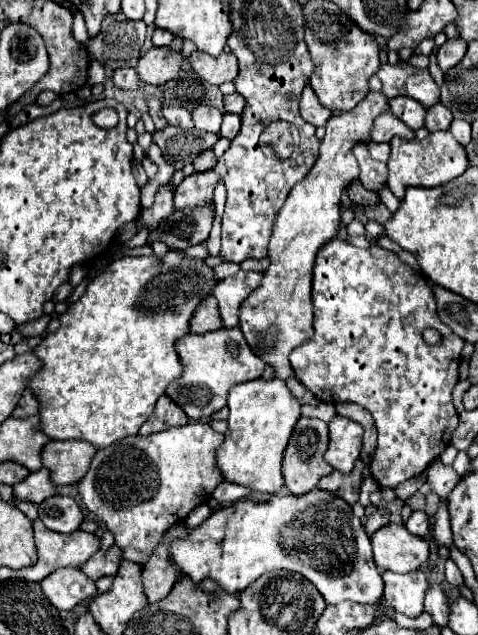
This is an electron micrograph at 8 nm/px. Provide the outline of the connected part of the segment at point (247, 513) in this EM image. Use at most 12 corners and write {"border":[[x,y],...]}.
{"border":[[350,504],[222,506],[168,560],[238,594],[292,570],[328,604],[376,606],[384,580]]}

